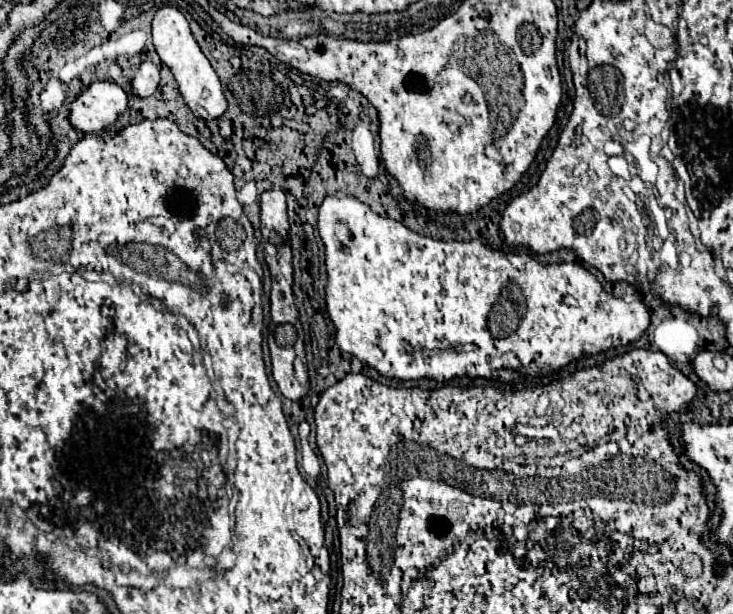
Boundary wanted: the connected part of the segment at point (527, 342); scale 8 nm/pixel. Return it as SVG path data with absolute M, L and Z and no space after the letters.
M342 195L342 197L326 197L320 205L320 215L318 215L318 231L326 247L326 271L328 271L328 285L326 285L326 307L328 315L336 327L336 343L342 351L358 357L362 363L374 367L386 377L396 377L396 379L422 379L422 377L434 377L434 379L446 379L450 381L452 377L486 377L490 379L496 369L516 369L516 367L526 367L530 373L530 379L538 375L552 373L564 365L568 365L572 359L582 357L582 355L596 355L602 349L610 347L622 347L638 337L648 329L650 325L650 315L647 307L640 299L626 301L620 297L614 297L604 291L600 281L582 265L578 263L558 263L558 265L542 265L528 253L506 253L506 251L496 251L492 245L488 245L484 239L476 241L440 241L432 239L426 235L420 235L406 225L390 219L390 217L380 217L370 209L370 205L358 201L356 197Z

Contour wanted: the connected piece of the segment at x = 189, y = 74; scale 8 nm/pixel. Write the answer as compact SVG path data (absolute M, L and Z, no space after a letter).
M160 7L156 11L154 21L152 21L152 37L154 37L156 53L160 55L162 63L172 71L172 75L180 87L180 93L182 93L186 105L190 107L190 111L204 121L212 121L212 119L222 117L224 111L228 109L224 89L220 85L216 71L210 65L210 61L206 59L206 55L200 51L196 39L192 37L186 17L176 7Z

